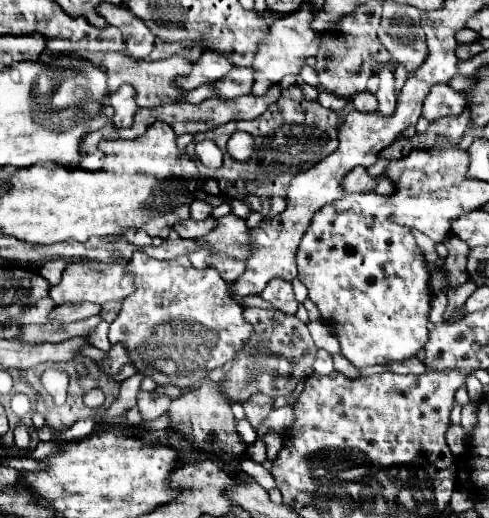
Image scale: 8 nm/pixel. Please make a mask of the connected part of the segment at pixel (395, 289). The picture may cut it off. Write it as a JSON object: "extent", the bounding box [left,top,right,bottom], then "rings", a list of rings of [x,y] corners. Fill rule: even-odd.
{"extent":[297,192,429,368],"rings":[[[375,192],[349,194],[341,200],[323,206],[315,212],[307,234],[303,234],[297,250],[299,280],[307,286],[309,298],[319,308],[323,324],[337,336],[343,356],[357,368],[387,364],[415,356],[427,342],[427,312],[429,312],[429,272],[409,228],[389,220],[383,208],[383,196]]]}

